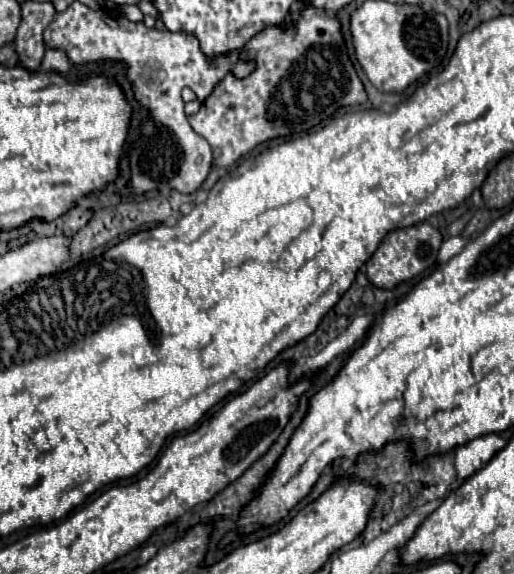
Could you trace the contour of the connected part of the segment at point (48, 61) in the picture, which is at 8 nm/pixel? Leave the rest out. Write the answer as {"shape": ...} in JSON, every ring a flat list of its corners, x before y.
{"shape":[[47,48,45,50,45,56,43,56,43,62,41,62,41,68,45,72,61,72,61,74,67,74,69,72,69,58,65,54,65,50,61,48]]}

